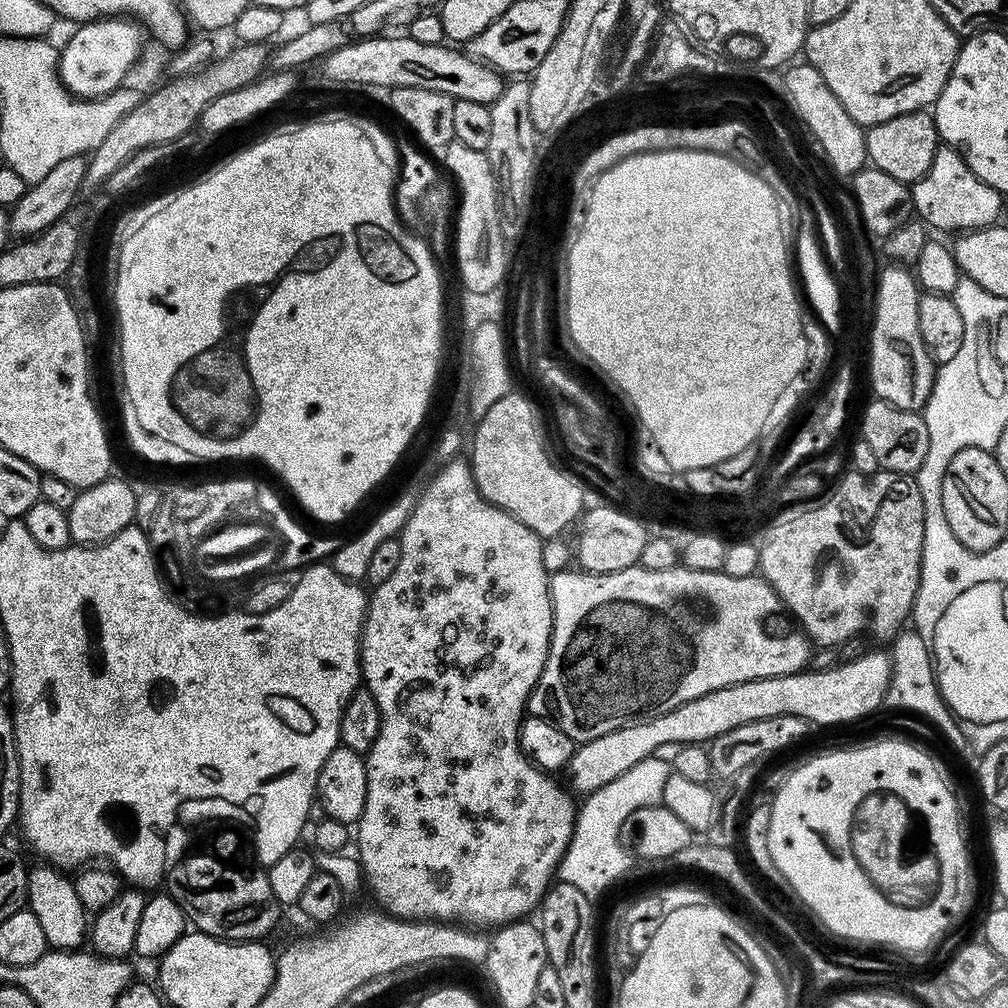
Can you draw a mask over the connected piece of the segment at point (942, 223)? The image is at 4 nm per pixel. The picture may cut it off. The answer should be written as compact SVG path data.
M941 146L936 149L934 154L934 162L930 162L930 170L926 170L926 174L910 188L910 204L921 221L927 222L933 229L941 228L944 232L952 232L951 234L963 234L969 230L977 228L987 228L997 223L996 215L1000 212L1001 193L995 192L993 188L986 182L982 182L982 178L978 178L974 174L974 170L970 170L970 166L955 148Z

